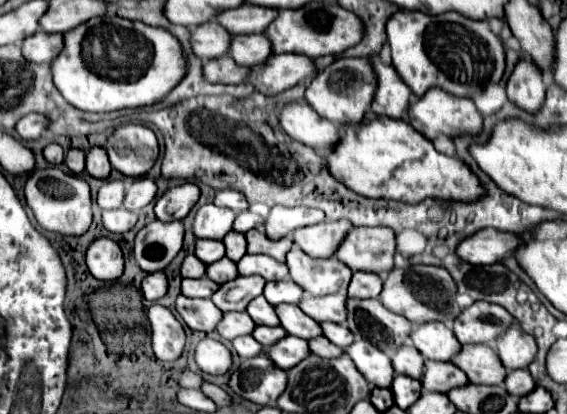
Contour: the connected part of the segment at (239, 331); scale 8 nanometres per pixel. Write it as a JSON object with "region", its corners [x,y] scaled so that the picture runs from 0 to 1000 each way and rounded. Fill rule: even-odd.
{"region":[[[395,756],[395,771],[388,775],[388,790],[384,790],[384,804],[409,824],[416,814],[427,814],[427,809],[441,809],[448,800],[451,780],[444,775],[444,766],[437,756]]]}

